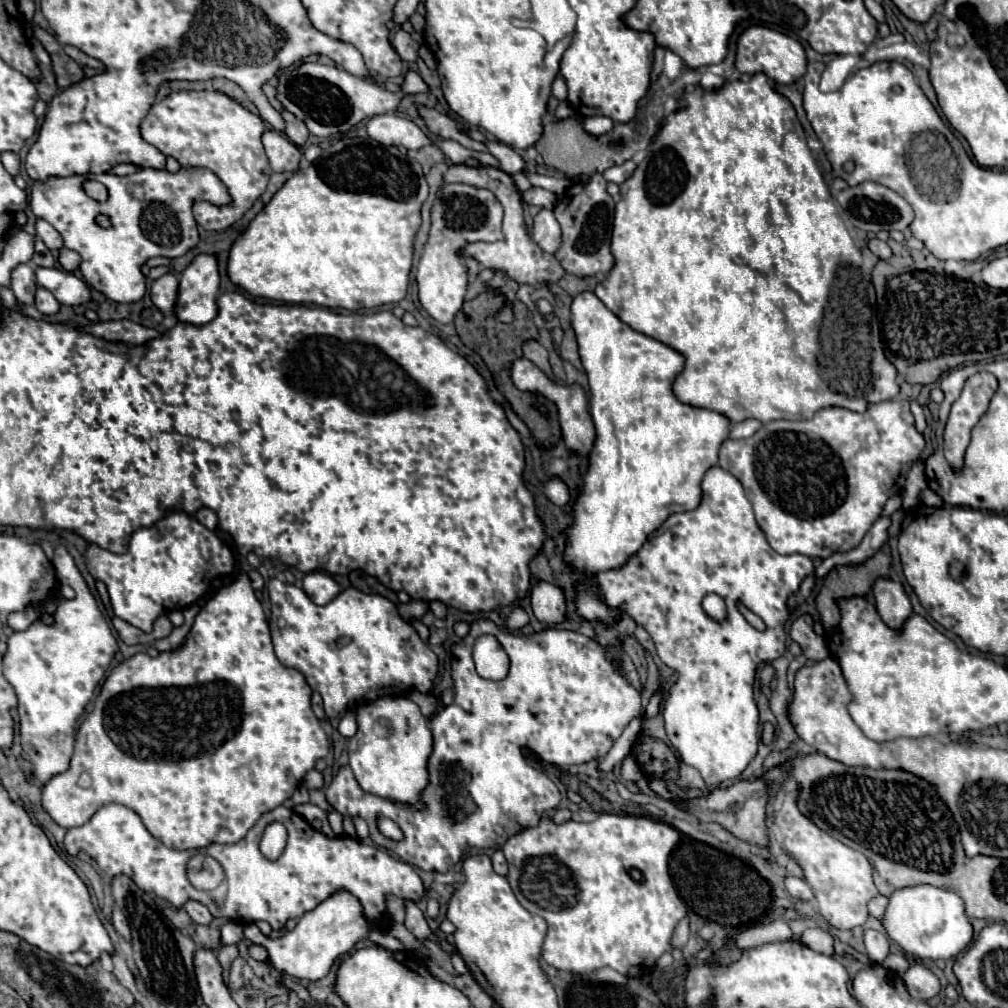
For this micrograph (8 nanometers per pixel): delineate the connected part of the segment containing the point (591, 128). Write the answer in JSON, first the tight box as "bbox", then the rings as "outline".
{"bbox":[583,115,613,135],"outline":[[[601,115],[601,117],[587,117],[587,119],[583,119],[583,127],[591,135],[603,135],[603,133],[611,131],[613,121],[609,117],[605,117],[605,115]]]}

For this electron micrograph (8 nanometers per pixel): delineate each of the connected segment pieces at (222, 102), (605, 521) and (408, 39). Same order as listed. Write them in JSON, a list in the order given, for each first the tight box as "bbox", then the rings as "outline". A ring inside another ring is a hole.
[{"bbox":[141,91,271,231],"outline":[[[221,91],[171,93],[161,103],[155,103],[141,121],[141,137],[163,155],[171,155],[187,169],[211,169],[225,183],[231,203],[223,207],[207,201],[193,203],[195,221],[207,231],[221,231],[239,221],[265,191],[271,167],[261,143],[263,129],[265,125],[259,115],[251,113],[247,107]]]},{"bbox":[565,293,731,575],"outline":[[[579,293],[573,299],[571,305],[571,323],[573,323],[573,331],[577,335],[577,343],[579,343],[579,355],[583,361],[583,367],[587,371],[587,379],[589,379],[589,409],[593,409],[593,423],[597,429],[597,439],[593,445],[593,451],[589,455],[589,463],[583,469],[583,485],[581,485],[581,493],[575,501],[573,507],[573,525],[567,529],[567,549],[565,549],[565,559],[567,563],[571,563],[577,569],[583,569],[587,575],[591,575],[593,571],[603,571],[603,569],[613,569],[613,567],[621,567],[623,563],[627,563],[627,559],[641,549],[641,545],[645,543],[643,535],[651,535],[655,529],[661,527],[661,523],[671,515],[671,513],[679,513],[679,511],[691,511],[699,505],[701,501],[701,477],[703,473],[717,465],[717,453],[721,443],[729,437],[729,429],[731,429],[731,421],[717,413],[717,411],[709,411],[703,407],[693,407],[693,405],[685,405],[677,399],[677,395],[673,393],[673,381],[679,375],[679,371],[683,371],[683,355],[679,355],[679,351],[675,351],[673,347],[667,347],[665,343],[659,343],[657,339],[651,339],[631,327],[627,327],[627,323],[623,323],[615,313],[607,311],[607,307],[593,295],[593,293]]]},{"bbox":[393,29,417,63],"outline":[[[403,29],[395,31],[393,45],[395,45],[395,49],[403,61],[413,63],[417,59],[417,43],[413,41],[413,37],[407,31],[403,31]]]}]

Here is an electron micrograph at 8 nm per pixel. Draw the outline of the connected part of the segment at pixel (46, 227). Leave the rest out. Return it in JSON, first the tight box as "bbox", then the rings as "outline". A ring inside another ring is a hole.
{"bbox":[35,219,63,249],"outline":[[[37,219],[35,229],[37,229],[37,235],[43,239],[43,243],[49,249],[61,249],[63,247],[63,237],[59,235],[59,231],[51,223],[47,223],[43,219]]]}

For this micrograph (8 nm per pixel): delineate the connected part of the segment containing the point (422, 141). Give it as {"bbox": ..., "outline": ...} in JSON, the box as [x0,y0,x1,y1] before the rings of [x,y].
{"bbox":[367,113,435,149],"outline":[[[385,113],[369,119],[367,133],[371,139],[383,145],[403,145],[407,149],[421,149],[435,143],[413,121],[397,117],[395,113]]]}

